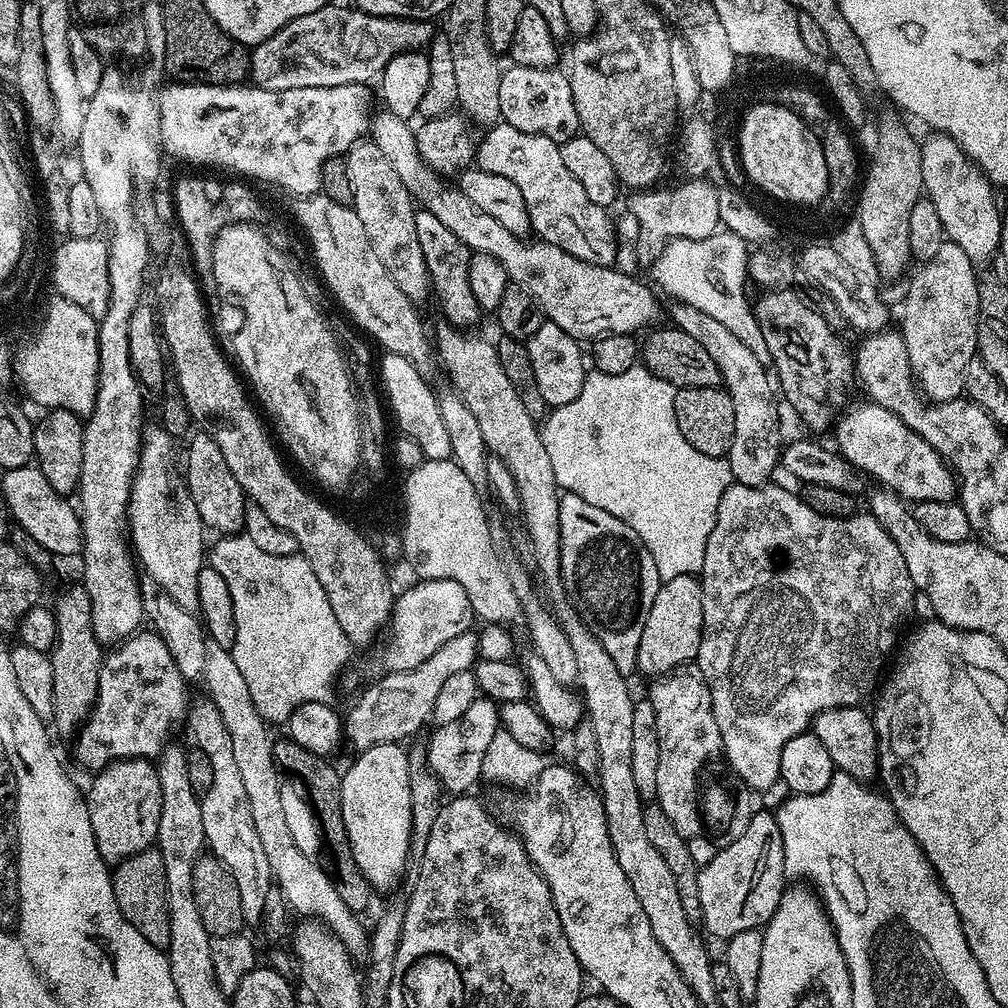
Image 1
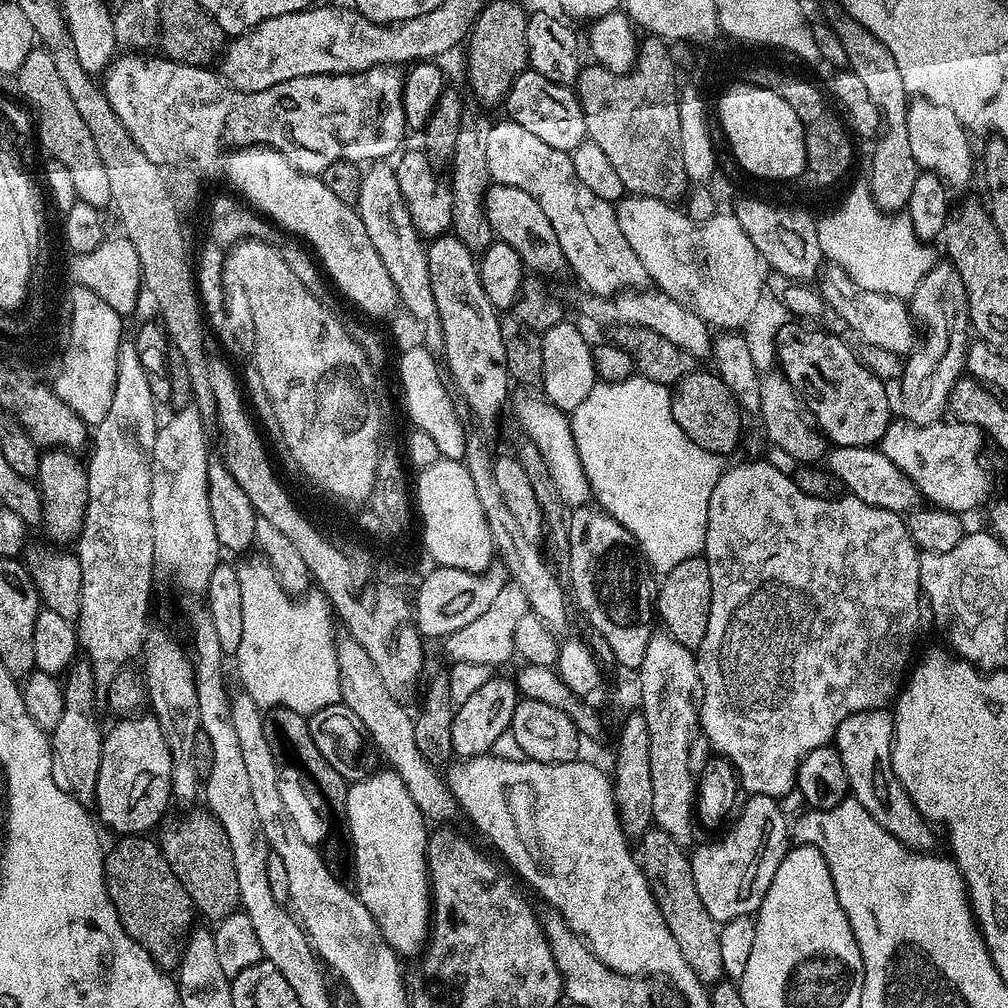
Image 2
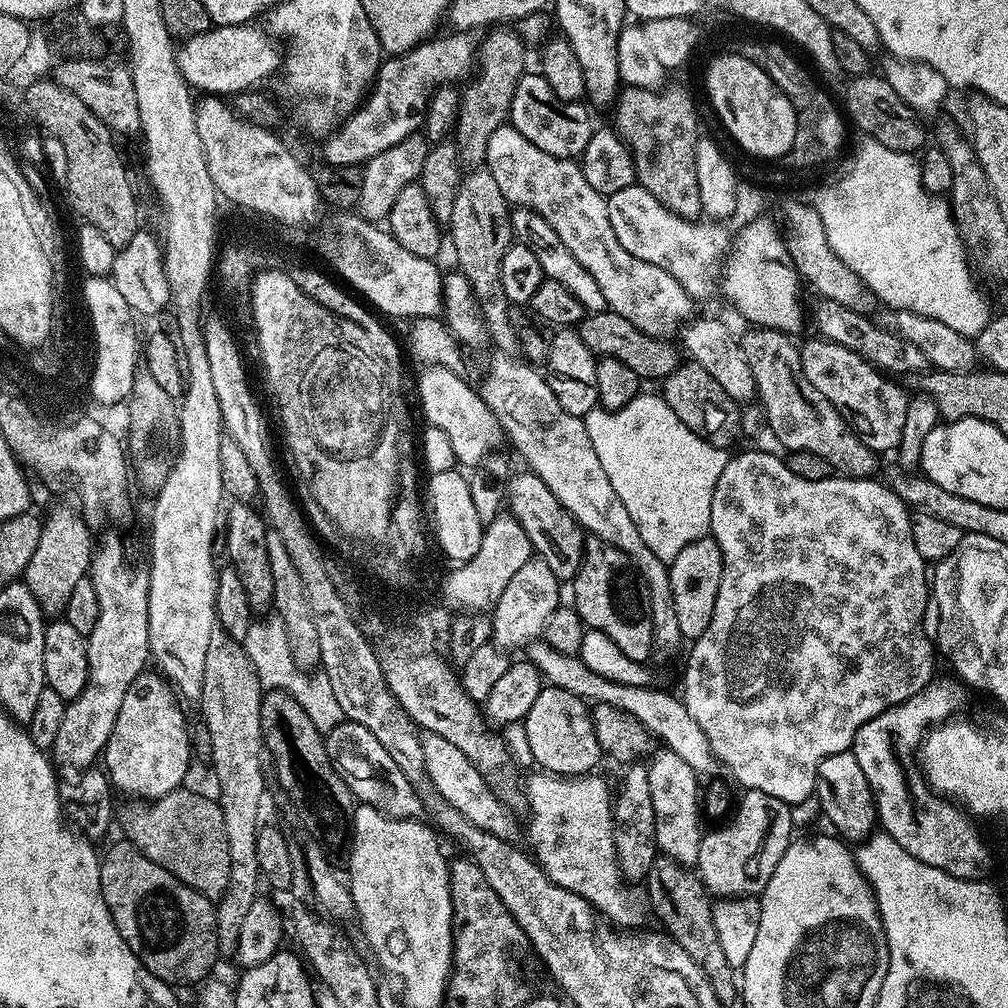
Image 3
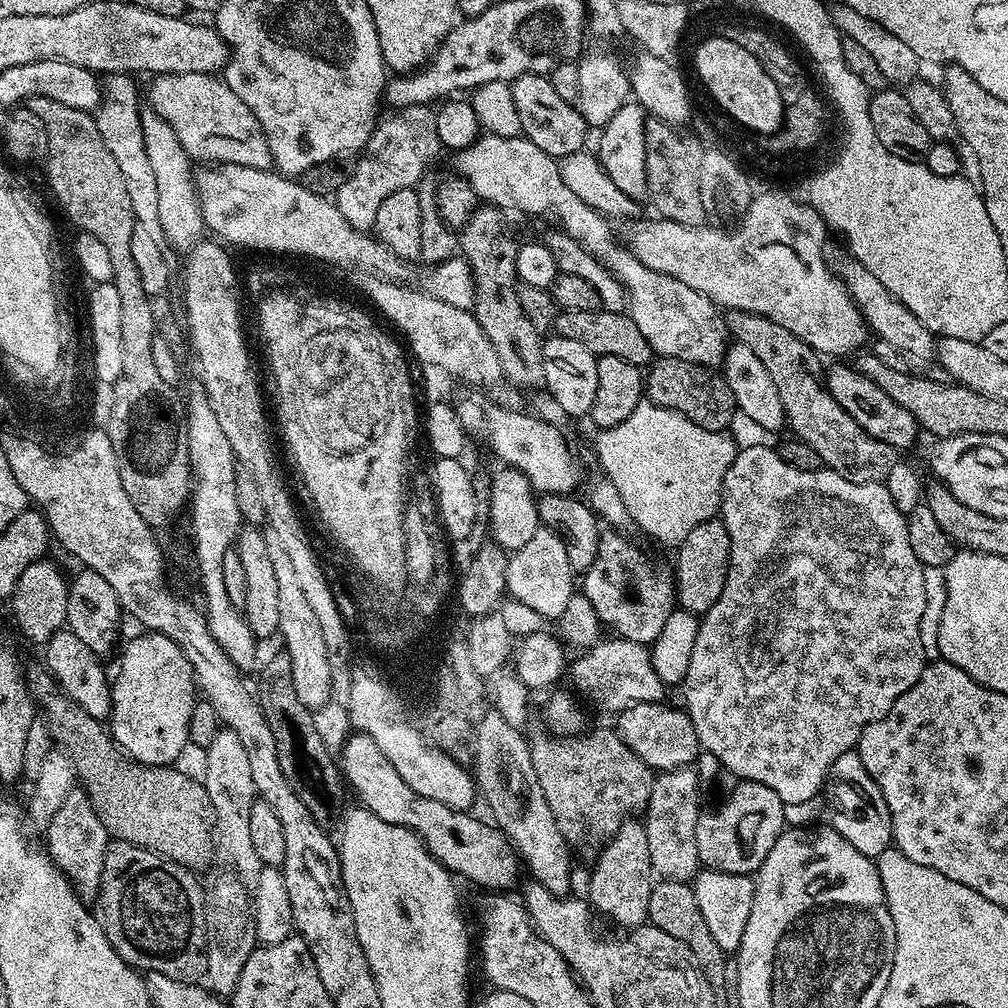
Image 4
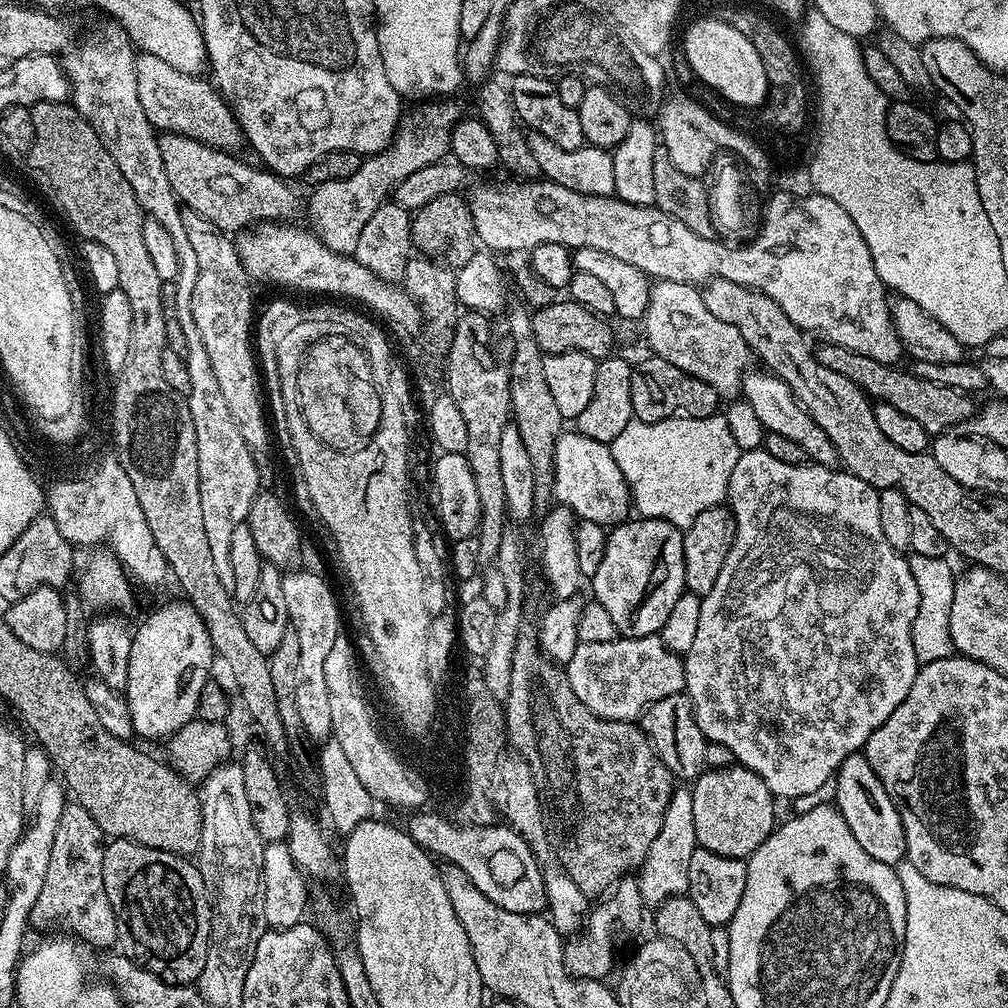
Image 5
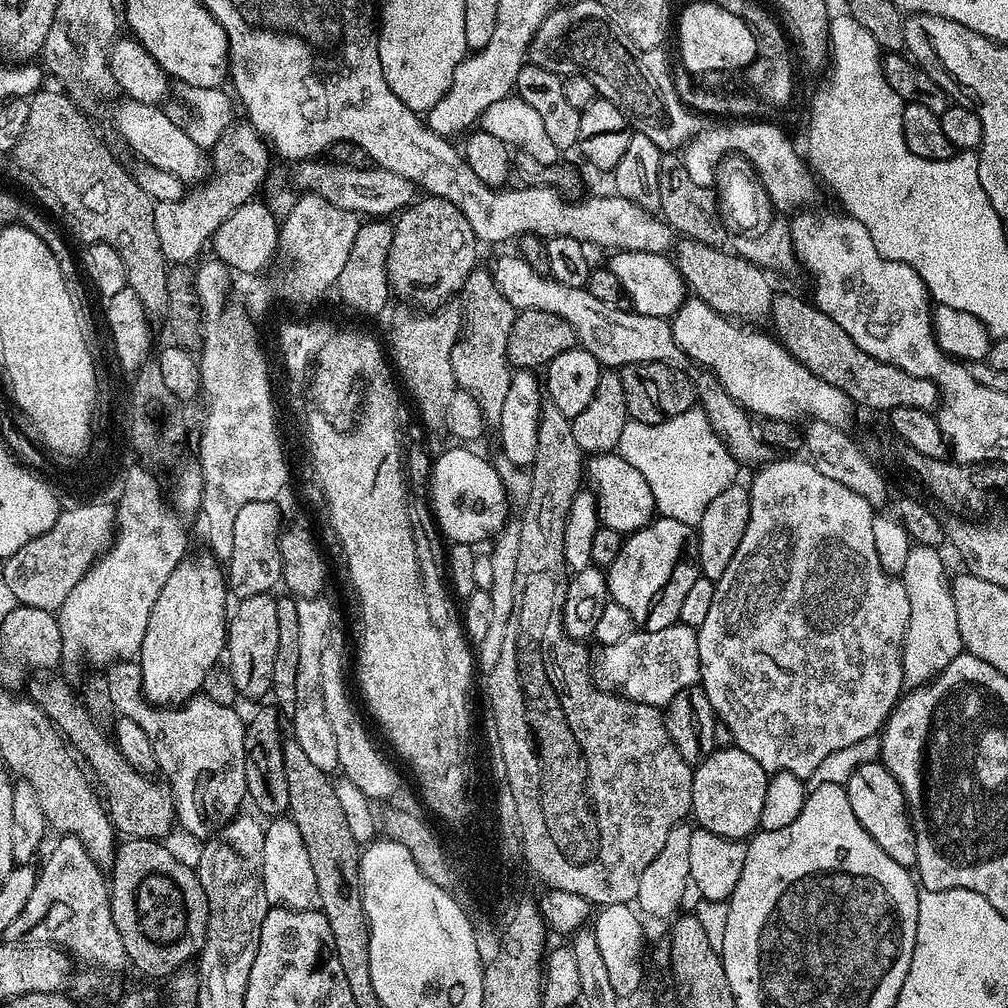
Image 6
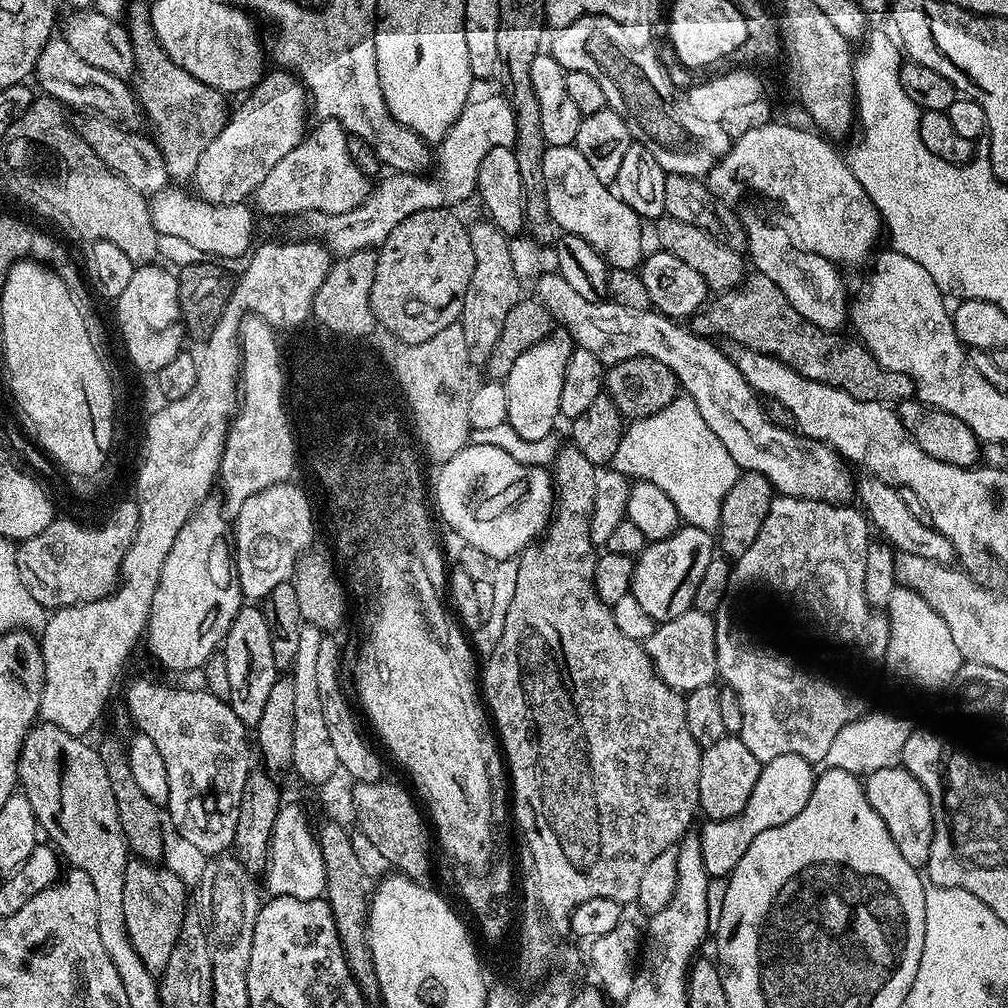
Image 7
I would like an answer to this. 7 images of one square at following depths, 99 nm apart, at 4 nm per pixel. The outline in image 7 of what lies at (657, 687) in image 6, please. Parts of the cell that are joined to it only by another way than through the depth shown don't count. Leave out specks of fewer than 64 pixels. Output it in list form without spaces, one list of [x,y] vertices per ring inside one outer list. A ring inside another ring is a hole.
[[[690,610],[673,620],[663,621],[646,641],[648,656],[656,672],[675,692],[687,694],[717,679],[716,622],[707,612]]]

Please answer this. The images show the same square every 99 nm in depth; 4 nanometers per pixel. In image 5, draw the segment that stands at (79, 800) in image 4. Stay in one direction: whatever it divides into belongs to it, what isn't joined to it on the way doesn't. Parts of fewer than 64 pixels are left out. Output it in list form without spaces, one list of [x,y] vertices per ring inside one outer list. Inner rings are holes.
[[[75,802],[65,803],[62,818],[58,818],[58,830],[54,830],[54,846],[50,850],[50,866],[46,866],[46,882],[42,882],[42,894],[38,894],[38,902],[34,902],[30,921],[33,929],[61,924],[69,928],[64,930],[77,941],[104,948],[100,950],[111,949],[108,947],[117,943],[114,910],[102,878],[105,844],[104,832],[83,806]]]

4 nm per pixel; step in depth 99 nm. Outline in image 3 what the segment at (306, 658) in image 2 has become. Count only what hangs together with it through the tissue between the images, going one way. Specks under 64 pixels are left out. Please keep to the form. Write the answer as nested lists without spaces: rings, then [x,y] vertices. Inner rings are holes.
[[[276,614],[270,615],[269,620],[258,619],[252,622],[248,632],[242,637],[244,652],[248,655],[252,669],[256,673],[256,678],[265,689],[280,688],[288,692],[310,714],[310,722],[322,734],[326,734],[345,719],[342,706],[338,706],[338,698],[334,698],[334,690],[330,690],[328,677],[323,674],[309,674],[296,665],[296,659],[293,656],[287,632],[284,624]]]

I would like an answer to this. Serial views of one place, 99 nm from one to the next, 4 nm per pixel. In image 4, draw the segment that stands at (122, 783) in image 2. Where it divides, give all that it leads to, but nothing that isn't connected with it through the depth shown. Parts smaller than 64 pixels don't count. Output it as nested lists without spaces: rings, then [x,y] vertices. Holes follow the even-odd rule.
[[[145,631],[144,636],[140,636],[137,640],[132,640],[124,648],[124,657],[120,660],[120,673],[114,676],[114,683],[111,685],[112,690],[112,714],[110,718],[110,731],[112,739],[116,741],[116,747],[124,753],[125,756],[131,758],[135,763],[145,765],[149,768],[162,768],[172,766],[177,763],[176,759],[184,752],[184,747],[189,747],[190,741],[188,731],[190,730],[190,714],[194,710],[198,699],[198,685],[196,678],[192,674],[192,663],[188,661],[188,656],[179,644],[175,644],[169,636],[164,636],[161,632]]]

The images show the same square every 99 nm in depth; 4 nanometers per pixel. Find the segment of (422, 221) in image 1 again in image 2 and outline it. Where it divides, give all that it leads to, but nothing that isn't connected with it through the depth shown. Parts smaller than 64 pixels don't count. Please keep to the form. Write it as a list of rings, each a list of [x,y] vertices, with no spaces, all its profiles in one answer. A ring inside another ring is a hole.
[[[455,234],[435,237],[427,245],[426,251],[434,304],[441,318],[442,334],[445,335],[443,363],[471,414],[476,417],[477,431],[485,439],[492,440],[498,432],[498,416],[506,402],[510,385],[498,310],[490,298],[486,298],[486,290],[482,290],[480,266],[473,249],[467,248]]]

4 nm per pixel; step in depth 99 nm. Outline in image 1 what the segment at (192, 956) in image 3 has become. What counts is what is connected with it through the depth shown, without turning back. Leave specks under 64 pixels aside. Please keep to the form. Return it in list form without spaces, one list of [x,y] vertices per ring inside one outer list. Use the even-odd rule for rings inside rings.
[[[155,847],[142,850],[120,864],[112,872],[112,889],[118,902],[118,910],[156,948],[167,949],[170,942],[170,914],[166,898],[166,870],[162,866],[162,854]]]

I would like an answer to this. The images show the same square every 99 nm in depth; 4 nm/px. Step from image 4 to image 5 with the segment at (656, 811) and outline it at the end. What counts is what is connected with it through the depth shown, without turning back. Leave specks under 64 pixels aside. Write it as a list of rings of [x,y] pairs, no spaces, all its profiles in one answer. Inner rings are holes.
[[[680,787],[673,791],[662,818],[662,830],[658,830],[658,838],[654,838],[644,863],[638,869],[641,898],[648,906],[661,904],[666,898],[682,896],[689,891],[690,854],[694,854],[698,847],[694,834],[694,798],[691,787]]]

